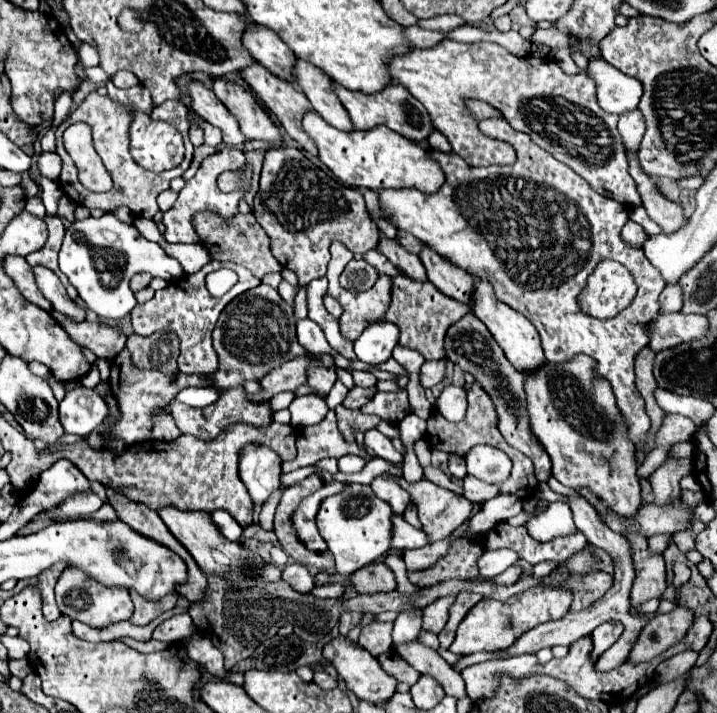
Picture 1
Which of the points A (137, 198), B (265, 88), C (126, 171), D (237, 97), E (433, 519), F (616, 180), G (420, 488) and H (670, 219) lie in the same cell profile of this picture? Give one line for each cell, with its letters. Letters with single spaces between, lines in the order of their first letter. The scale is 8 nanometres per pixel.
A C
B
D
E G
F
H

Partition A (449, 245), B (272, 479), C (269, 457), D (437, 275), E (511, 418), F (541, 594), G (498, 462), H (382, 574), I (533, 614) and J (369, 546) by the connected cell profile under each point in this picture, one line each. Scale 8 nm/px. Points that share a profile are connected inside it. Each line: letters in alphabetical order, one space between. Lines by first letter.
A
B C
D
E
F I
G
H
J

